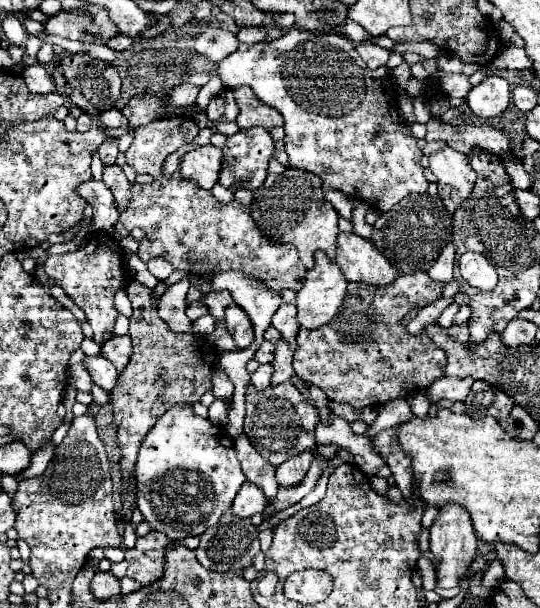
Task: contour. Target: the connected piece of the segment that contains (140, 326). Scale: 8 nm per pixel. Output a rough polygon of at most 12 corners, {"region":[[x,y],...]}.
{"region":[[129,280],[133,354],[111,392],[123,508],[143,436],[211,390],[217,352]]}

